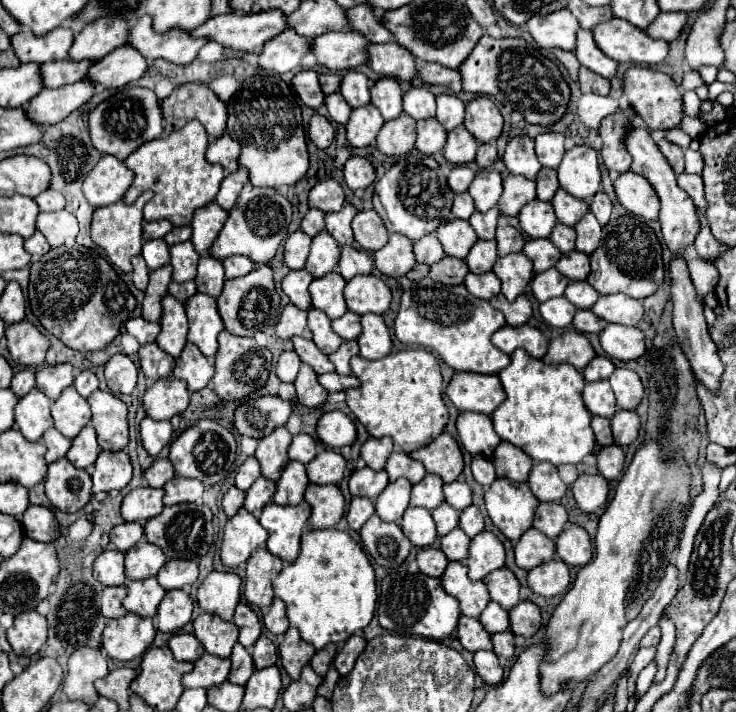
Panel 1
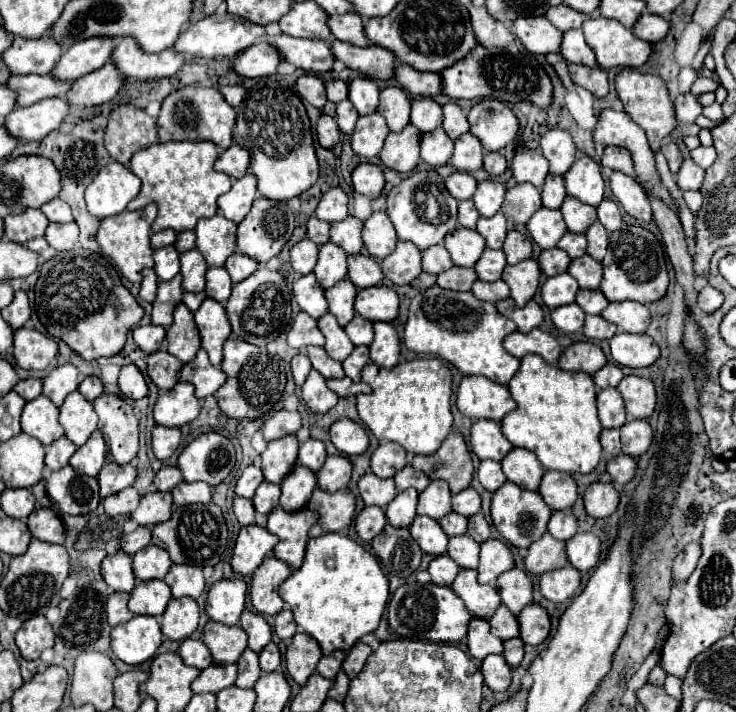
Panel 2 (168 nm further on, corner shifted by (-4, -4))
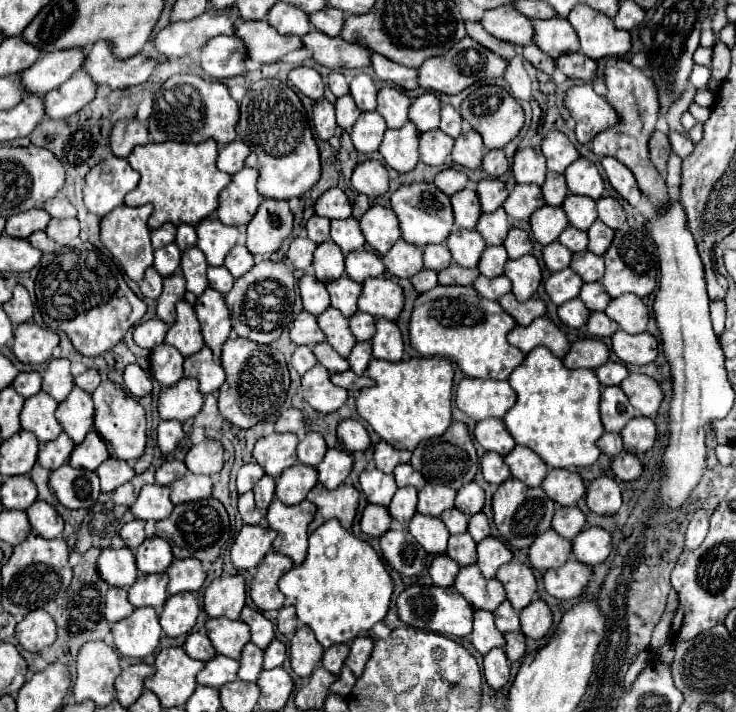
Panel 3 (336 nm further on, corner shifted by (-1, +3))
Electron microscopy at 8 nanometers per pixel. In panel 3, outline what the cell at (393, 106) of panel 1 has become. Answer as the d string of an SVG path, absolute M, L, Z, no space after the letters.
M382 87L378 91L378 107L376 111L386 119L390 129L400 129L408 121L410 97L406 97L396 87Z

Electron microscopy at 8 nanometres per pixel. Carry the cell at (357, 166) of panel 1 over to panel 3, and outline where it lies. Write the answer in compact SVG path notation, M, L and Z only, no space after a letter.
M368 159L368 161L358 163L352 173L352 187L358 193L364 193L368 199L384 195L388 191L386 167L376 159Z

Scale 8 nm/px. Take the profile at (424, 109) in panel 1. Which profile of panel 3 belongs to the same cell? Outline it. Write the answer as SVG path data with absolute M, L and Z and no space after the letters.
M424 93L416 97L410 105L410 121L424 133L438 129L440 123L440 101L434 93Z

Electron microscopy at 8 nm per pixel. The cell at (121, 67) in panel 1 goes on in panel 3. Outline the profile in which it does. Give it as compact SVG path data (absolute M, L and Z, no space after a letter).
M76 71L66 83L62 83L58 89L52 89L44 97L44 113L50 119L70 117L88 105L88 101L94 99L94 93L96 83L92 83L84 71Z

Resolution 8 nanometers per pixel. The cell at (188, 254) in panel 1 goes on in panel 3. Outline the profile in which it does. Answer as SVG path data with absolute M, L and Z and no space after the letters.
M192 247L182 253L182 273L186 277L186 289L192 291L196 297L200 297L208 287L206 269L206 257L198 247Z

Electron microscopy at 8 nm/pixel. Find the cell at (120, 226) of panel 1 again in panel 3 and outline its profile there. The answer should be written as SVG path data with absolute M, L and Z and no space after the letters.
M120 205L114 211L110 211L100 223L100 241L120 261L120 265L124 267L126 275L132 281L142 281L144 271L154 261L154 257L152 257L154 249L152 249L152 243L150 243L150 229L146 227L150 213L152 213L152 205L140 205L140 207Z

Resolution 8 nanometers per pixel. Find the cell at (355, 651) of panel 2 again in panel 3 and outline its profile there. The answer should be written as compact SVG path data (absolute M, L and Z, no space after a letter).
M360 635L360 637L356 637L354 641L352 641L352 649L350 649L350 655L348 655L348 659L346 659L346 665L352 669L352 673L354 673L354 659L356 659L356 677L360 677L362 675L362 671L364 671L364 665L366 665L366 661L368 661L368 657L370 657L370 653L372 653L372 647L374 647L374 641L370 639L370 637L366 637L366 635Z

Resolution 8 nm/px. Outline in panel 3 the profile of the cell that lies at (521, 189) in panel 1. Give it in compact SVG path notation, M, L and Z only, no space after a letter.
M516 183L502 207L512 219L528 221L530 215L536 209L540 209L542 205L546 205L546 201L544 201L542 189L538 185L518 185Z

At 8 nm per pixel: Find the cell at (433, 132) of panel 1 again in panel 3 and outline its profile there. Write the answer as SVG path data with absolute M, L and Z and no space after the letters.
M440 129L422 133L420 137L420 159L426 165L432 167L442 167L448 161L448 155L454 147L454 139L442 133Z

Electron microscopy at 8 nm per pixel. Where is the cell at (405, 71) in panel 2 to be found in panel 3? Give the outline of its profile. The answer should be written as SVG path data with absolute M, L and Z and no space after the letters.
M370 53L370 63L372 63L372 69L380 81L398 85L402 89L416 89L418 87L416 69L408 69L404 65L388 61L386 57L382 57L378 53Z

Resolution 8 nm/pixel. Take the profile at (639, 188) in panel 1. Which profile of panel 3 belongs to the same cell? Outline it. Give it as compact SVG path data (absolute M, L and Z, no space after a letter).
M612 157L600 159L600 165L606 171L610 185L618 191L618 195L624 197L630 205L638 205L640 197L642 197L642 191L638 189L632 171L626 165L622 165L620 161L612 159Z

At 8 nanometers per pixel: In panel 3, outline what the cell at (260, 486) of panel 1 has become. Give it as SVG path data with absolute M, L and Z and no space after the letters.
M264 475L254 487L254 495L256 495L256 507L260 511L266 511L274 499L274 479Z

